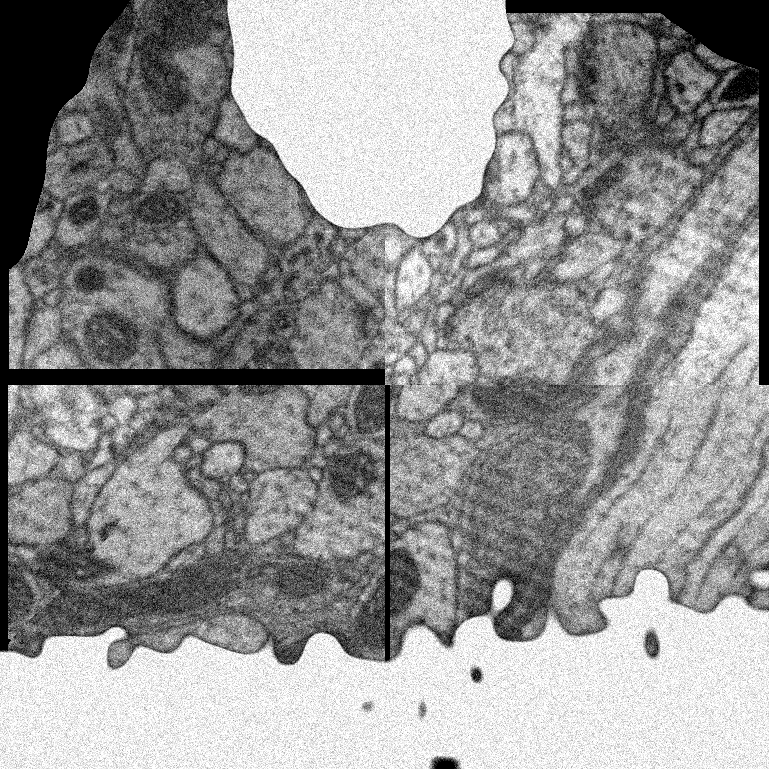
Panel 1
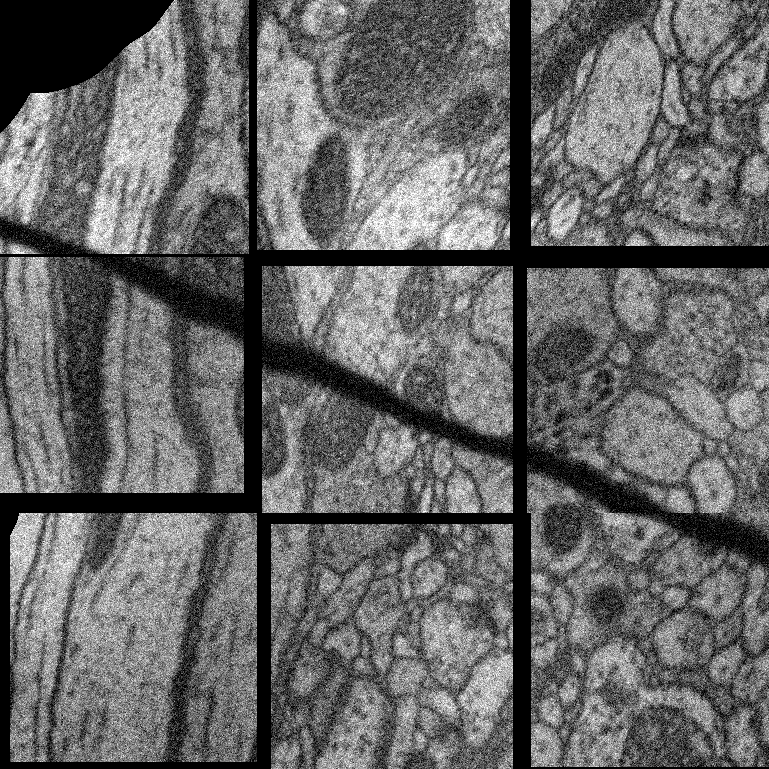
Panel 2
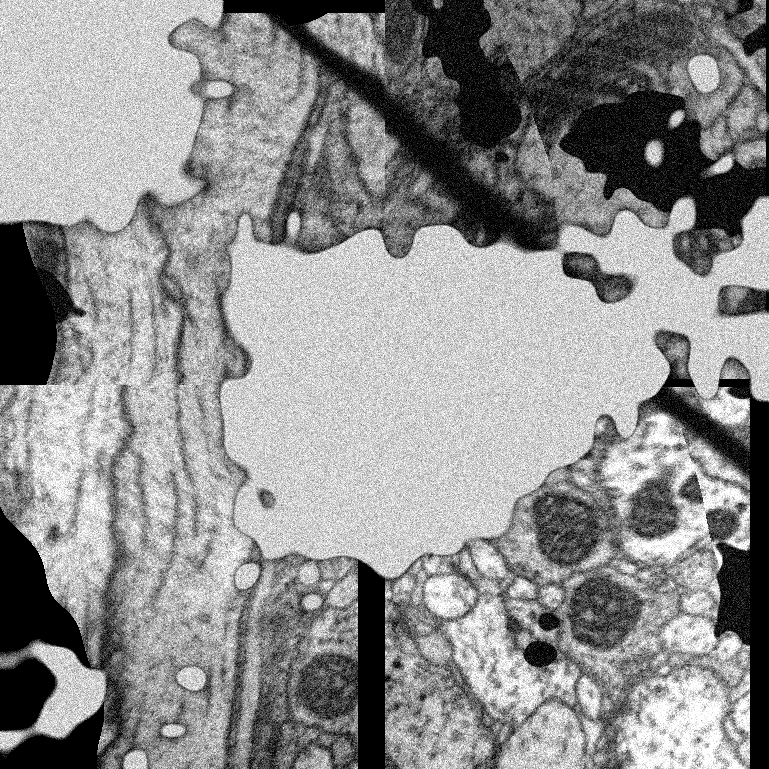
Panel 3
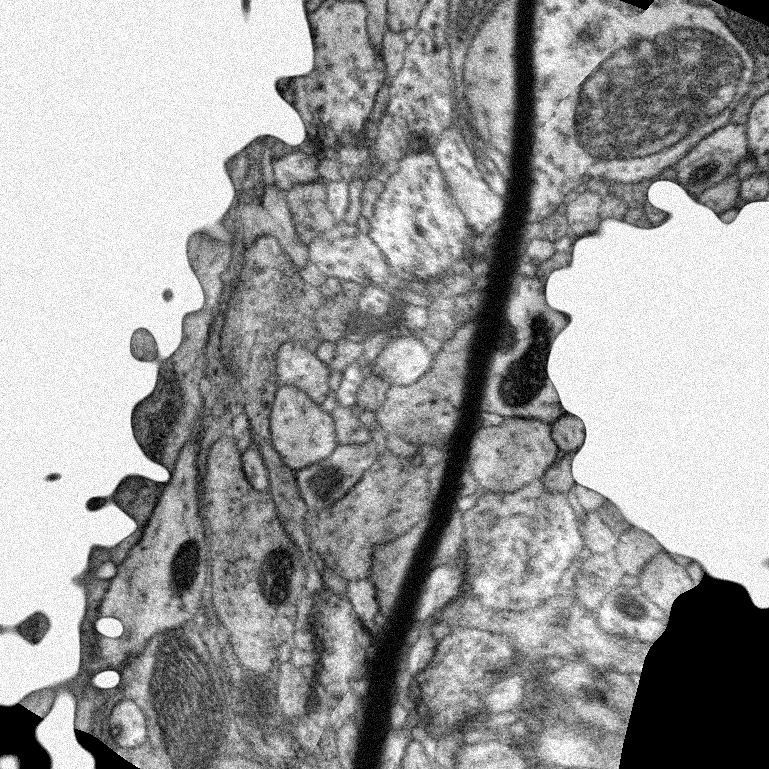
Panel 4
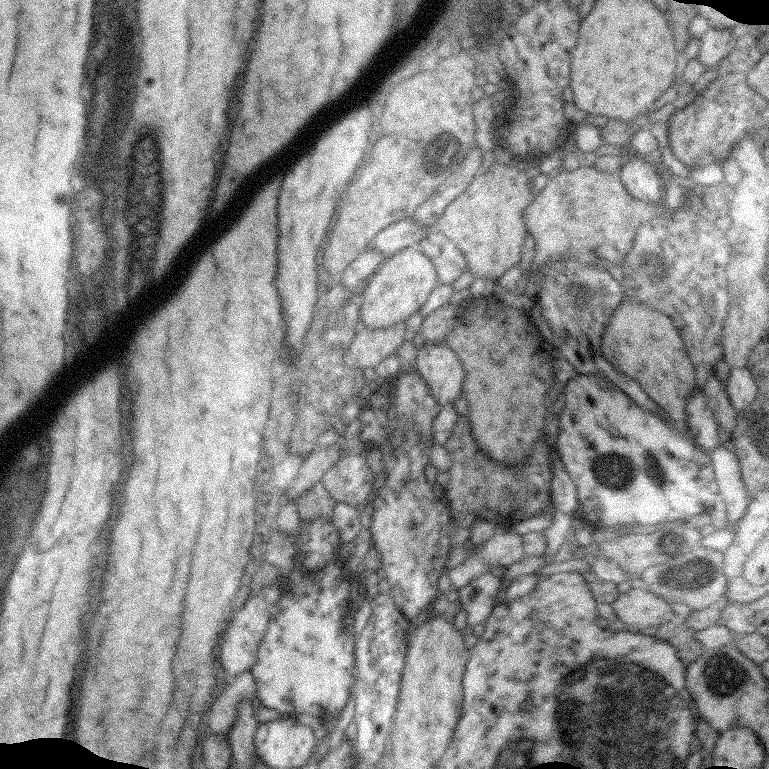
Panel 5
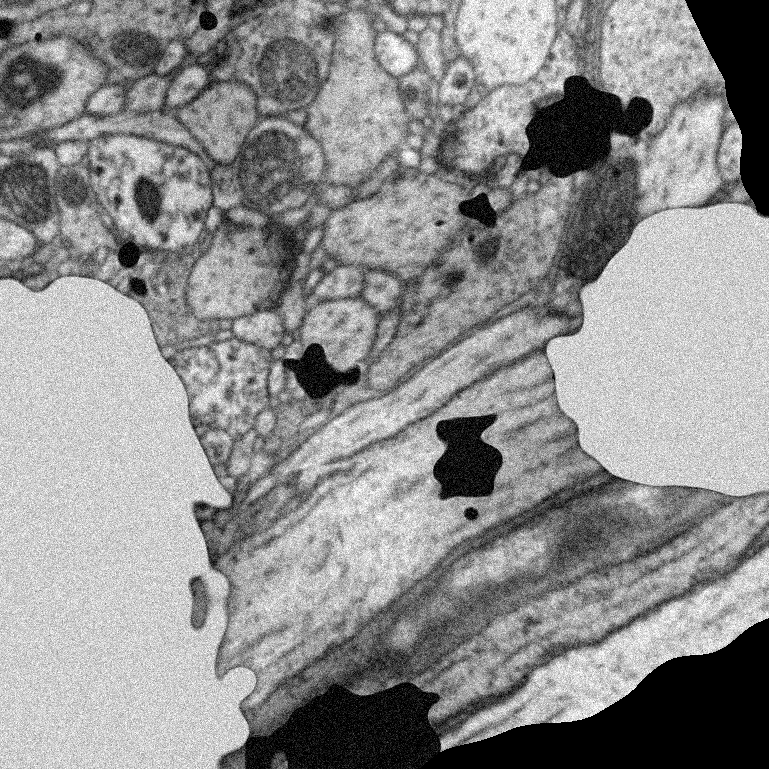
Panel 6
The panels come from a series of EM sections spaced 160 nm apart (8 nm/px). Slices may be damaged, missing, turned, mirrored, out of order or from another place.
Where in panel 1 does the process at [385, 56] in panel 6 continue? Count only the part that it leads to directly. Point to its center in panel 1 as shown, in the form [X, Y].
[208, 299]

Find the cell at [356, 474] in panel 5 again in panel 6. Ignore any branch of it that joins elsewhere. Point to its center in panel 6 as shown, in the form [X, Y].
[216, 445]

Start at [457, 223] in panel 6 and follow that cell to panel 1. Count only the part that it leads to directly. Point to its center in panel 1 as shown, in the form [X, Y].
[334, 334]

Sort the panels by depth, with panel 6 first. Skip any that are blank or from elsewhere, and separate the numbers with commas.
6, 5, 4, 2, 1, 3

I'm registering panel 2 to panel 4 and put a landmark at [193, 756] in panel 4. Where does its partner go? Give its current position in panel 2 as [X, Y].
[438, 16]

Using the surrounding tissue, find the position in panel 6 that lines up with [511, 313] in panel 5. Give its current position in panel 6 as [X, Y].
[259, 248]

